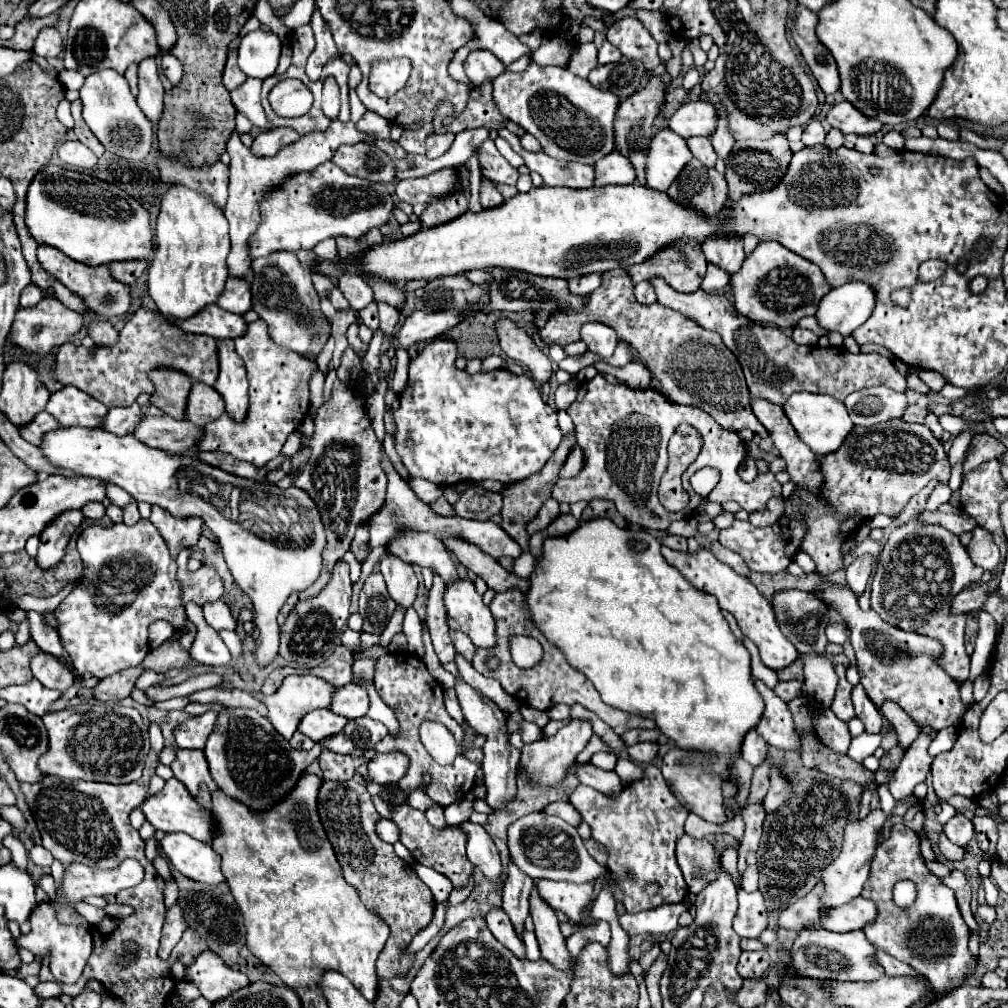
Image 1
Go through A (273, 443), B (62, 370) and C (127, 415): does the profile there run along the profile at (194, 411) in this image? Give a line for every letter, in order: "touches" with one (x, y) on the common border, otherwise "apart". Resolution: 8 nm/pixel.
A: touches (213, 419)
B: touches (203, 382)
C: apart

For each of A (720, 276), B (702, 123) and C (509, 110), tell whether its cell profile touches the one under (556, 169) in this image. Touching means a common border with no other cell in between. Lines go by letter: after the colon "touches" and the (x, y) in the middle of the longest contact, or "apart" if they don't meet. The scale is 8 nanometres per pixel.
A: apart
B: apart
C: touches (566, 160)

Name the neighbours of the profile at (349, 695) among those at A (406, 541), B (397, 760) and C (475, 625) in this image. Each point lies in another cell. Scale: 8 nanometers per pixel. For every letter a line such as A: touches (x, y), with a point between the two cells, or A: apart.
A: apart
B: apart
C: apart

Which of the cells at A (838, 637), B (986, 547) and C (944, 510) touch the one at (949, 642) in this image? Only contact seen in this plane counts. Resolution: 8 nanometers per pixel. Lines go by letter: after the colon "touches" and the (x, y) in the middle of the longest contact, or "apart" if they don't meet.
A: apart
B: touches (972, 560)
C: touches (937, 525)

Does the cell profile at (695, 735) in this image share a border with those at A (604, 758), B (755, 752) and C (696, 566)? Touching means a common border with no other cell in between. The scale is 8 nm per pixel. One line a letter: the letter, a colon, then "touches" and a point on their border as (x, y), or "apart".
A: apart
B: touches (742, 741)
C: touches (688, 579)

